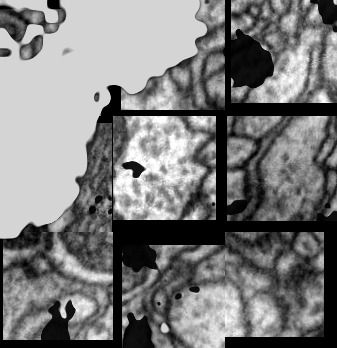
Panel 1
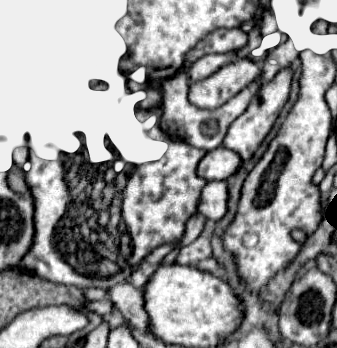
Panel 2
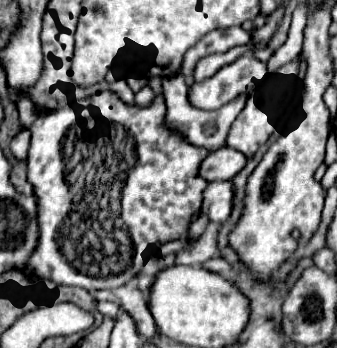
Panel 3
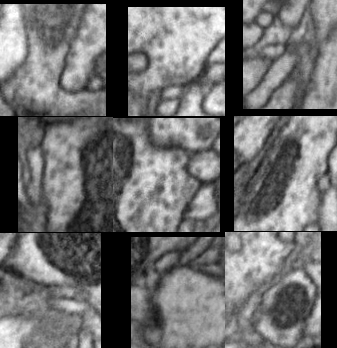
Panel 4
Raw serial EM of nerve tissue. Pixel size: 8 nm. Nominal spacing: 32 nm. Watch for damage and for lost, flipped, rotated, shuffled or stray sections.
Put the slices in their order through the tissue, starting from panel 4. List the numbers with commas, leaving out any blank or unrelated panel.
4, 2, 3, 1

